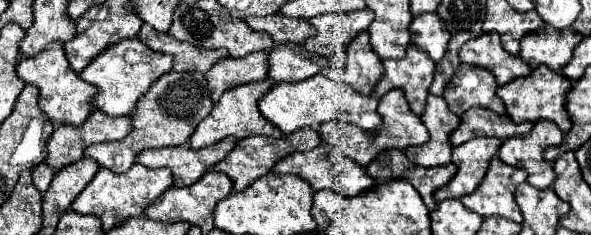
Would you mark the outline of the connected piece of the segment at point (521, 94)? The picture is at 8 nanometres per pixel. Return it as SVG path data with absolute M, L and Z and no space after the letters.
M539 65L537 69L531 71L531 75L519 77L519 79L509 81L507 85L501 85L497 89L497 95L503 99L503 103L507 107L507 115L515 123L525 123L525 121L535 123L535 121L547 119L547 121L557 123L559 129L563 133L567 133L571 129L571 125L573 125L571 117L569 117L569 113L565 109L565 99L567 99L567 93L571 91L571 87L573 87L573 83L567 77L547 69L545 65Z

